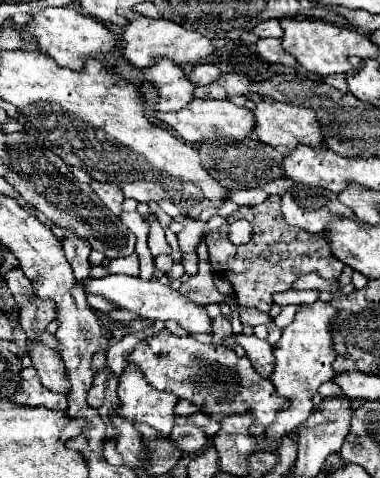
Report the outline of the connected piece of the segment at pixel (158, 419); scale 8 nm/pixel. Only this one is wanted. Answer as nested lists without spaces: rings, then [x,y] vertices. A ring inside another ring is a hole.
[[[127,363],[119,375],[117,395],[121,401],[117,413],[121,417],[129,421],[149,423],[163,435],[171,433],[175,421],[175,405],[179,399],[171,391],[153,389],[135,363]]]

